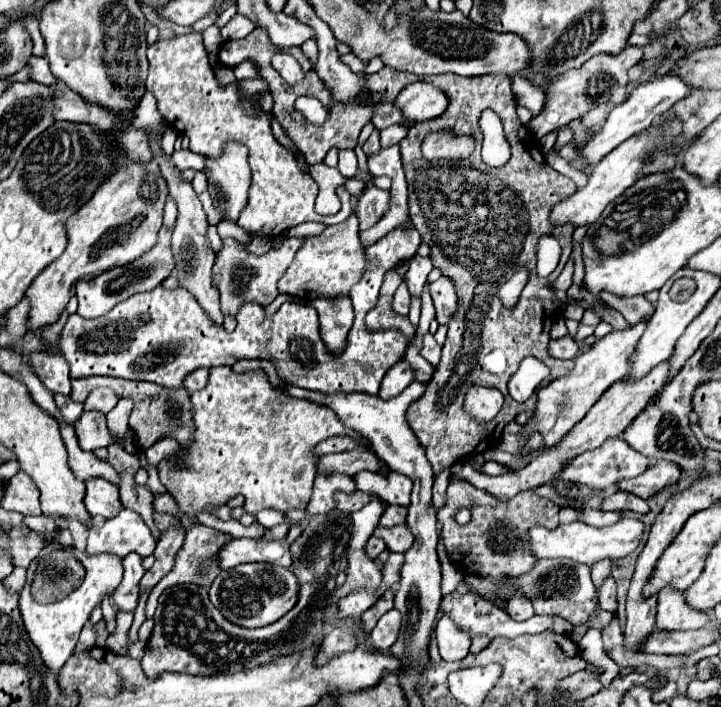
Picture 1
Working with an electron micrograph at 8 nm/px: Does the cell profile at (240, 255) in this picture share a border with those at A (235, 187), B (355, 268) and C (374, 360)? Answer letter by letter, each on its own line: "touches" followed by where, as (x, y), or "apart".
A: apart
B: touches (289, 266)
C: touches (250, 303)

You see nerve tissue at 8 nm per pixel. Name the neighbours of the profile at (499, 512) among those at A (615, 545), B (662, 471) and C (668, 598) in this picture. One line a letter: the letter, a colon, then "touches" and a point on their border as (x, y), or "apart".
A: touches (529, 533)
B: apart
C: apart

